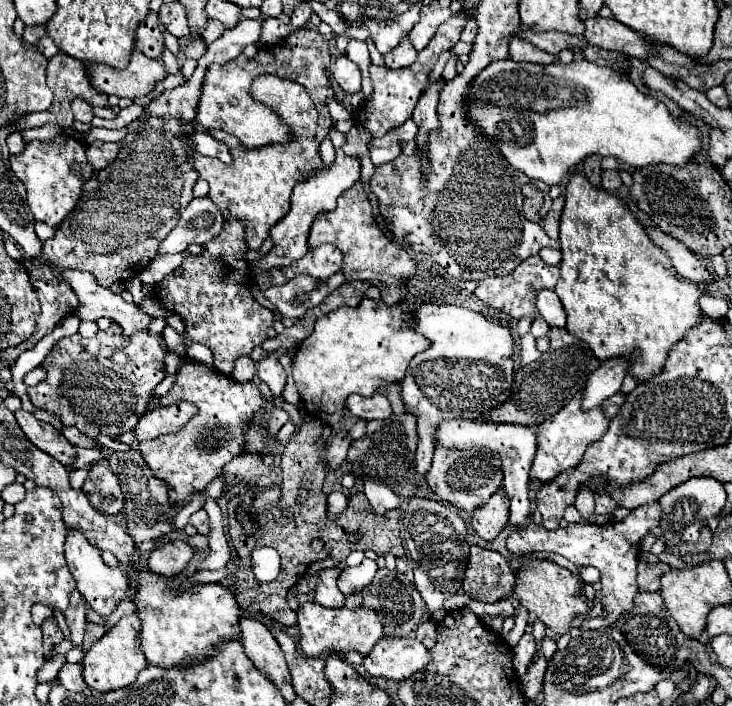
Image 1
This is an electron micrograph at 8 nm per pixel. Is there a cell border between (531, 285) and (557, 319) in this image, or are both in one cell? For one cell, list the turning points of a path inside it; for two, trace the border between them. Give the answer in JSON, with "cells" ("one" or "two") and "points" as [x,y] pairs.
{"cells":"two","points":[[540,316],[540,313],[538,312],[536,306],[537,293],[540,293],[542,290],[545,289],[555,290]]}

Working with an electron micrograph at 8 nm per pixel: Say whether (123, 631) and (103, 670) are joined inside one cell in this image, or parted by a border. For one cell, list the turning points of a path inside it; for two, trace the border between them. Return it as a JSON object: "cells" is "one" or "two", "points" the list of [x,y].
{"cells":"one","points":[[106,647]]}

